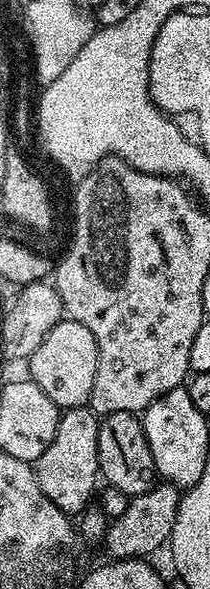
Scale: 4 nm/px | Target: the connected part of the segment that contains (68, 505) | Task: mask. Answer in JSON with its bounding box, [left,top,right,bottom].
[34,405,100,516]

